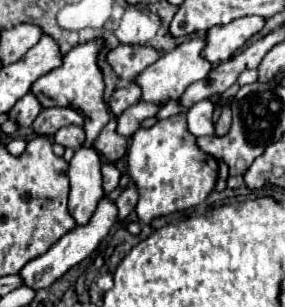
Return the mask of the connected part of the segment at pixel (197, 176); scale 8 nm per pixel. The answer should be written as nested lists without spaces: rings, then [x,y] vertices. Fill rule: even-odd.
[[[183,115],[163,119],[149,129],[139,129],[131,137],[127,163],[131,181],[139,189],[139,203],[135,207],[139,223],[149,223],[155,217],[203,203],[215,187],[219,169],[217,159],[197,147],[195,135],[189,133]]]

